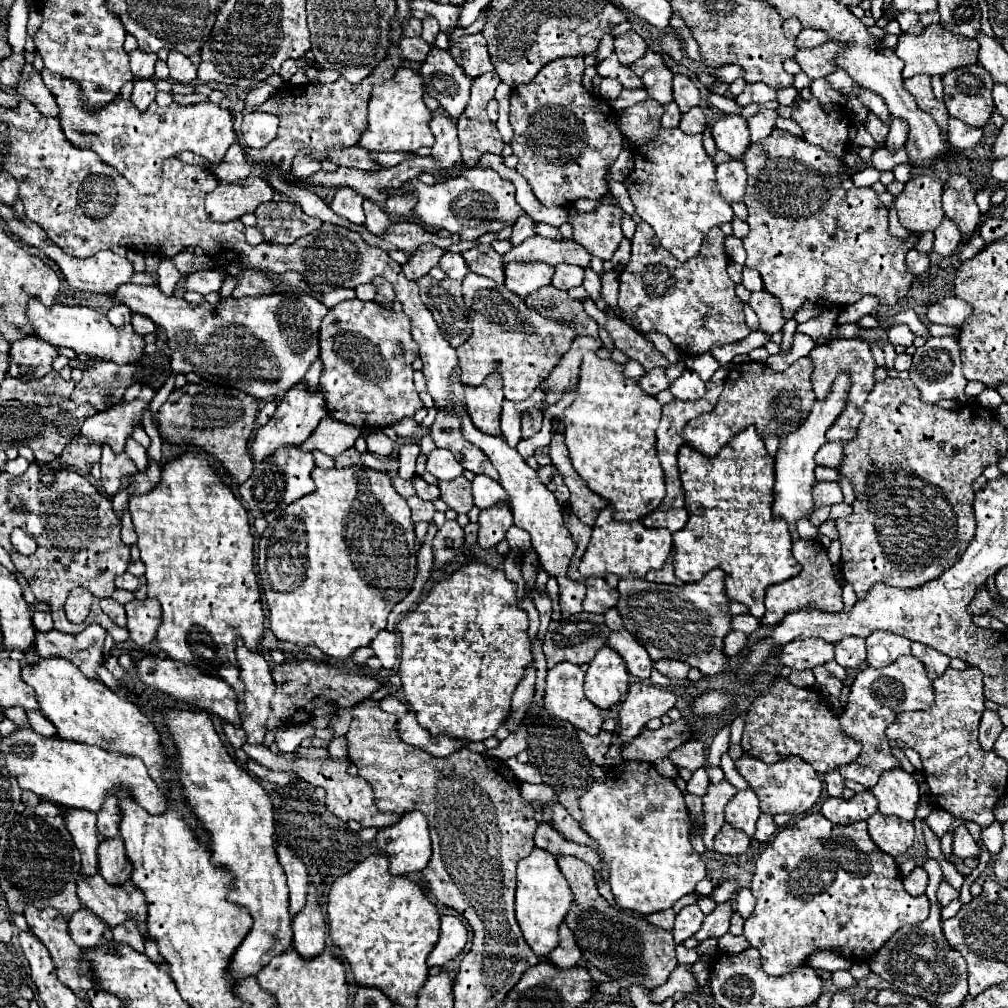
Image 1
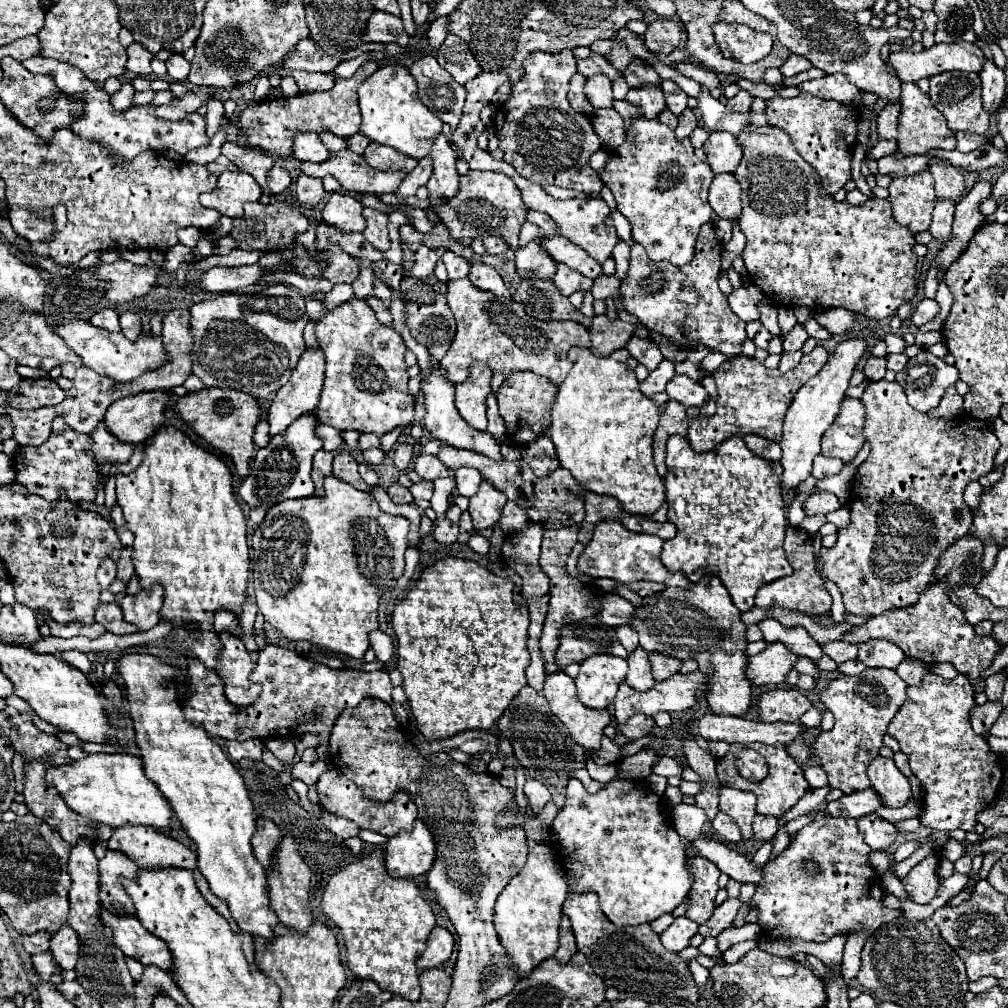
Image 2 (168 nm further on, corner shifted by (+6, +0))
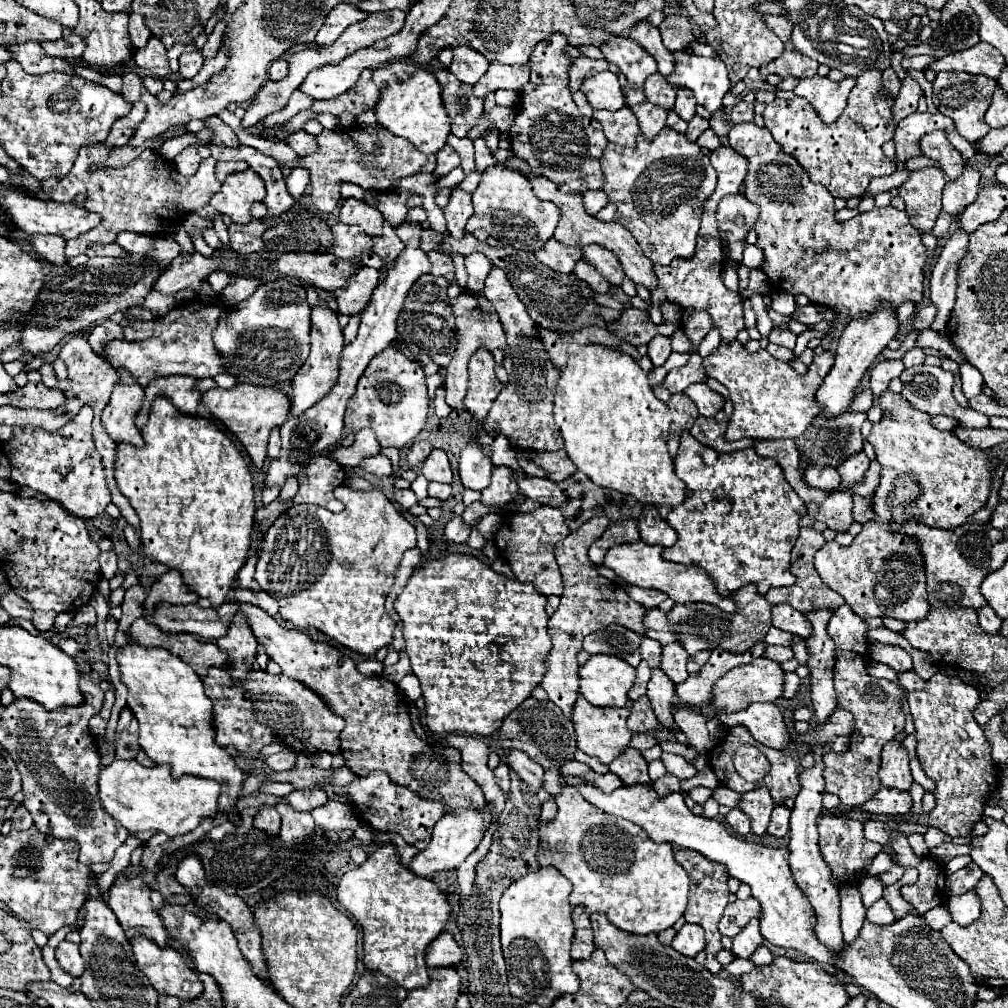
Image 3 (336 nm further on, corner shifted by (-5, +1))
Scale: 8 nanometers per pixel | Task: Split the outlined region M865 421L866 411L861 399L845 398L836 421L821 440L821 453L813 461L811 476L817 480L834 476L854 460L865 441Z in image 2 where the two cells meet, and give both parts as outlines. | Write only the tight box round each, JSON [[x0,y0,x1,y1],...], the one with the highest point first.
[[821,398,866,465],[811,453,844,480]]

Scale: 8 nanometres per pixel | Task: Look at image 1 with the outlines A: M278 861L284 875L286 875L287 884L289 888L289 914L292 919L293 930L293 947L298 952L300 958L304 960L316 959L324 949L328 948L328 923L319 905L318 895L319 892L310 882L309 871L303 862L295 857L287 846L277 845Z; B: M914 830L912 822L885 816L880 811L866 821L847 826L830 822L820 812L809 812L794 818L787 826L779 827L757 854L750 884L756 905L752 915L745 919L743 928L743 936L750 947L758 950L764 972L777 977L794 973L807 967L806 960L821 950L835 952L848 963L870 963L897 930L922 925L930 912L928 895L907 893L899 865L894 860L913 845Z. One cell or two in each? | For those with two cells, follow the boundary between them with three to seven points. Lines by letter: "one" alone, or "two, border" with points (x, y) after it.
A: two, border (310, 882), (305, 904), (292, 919)
B: two, border (866, 821), (866, 829), (870, 839), (883, 852), (894, 856)

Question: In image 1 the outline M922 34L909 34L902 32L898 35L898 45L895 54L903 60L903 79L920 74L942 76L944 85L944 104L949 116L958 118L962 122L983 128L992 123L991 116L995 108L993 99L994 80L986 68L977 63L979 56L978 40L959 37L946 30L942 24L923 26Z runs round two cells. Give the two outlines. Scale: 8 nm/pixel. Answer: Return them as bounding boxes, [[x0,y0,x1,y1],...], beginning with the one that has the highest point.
[[895,23,979,79],[941,63,995,129]]

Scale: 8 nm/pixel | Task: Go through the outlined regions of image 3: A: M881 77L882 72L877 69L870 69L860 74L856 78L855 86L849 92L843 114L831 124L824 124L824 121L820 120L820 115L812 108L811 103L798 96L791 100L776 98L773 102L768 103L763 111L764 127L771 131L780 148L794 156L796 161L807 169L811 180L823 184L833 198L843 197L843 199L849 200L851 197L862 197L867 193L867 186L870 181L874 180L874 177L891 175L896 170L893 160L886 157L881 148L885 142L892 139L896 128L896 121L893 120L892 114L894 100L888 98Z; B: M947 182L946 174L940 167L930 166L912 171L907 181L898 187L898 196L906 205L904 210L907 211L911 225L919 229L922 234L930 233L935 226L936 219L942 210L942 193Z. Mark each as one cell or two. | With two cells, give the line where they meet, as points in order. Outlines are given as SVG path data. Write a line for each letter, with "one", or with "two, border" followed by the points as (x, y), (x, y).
A: one
B: one

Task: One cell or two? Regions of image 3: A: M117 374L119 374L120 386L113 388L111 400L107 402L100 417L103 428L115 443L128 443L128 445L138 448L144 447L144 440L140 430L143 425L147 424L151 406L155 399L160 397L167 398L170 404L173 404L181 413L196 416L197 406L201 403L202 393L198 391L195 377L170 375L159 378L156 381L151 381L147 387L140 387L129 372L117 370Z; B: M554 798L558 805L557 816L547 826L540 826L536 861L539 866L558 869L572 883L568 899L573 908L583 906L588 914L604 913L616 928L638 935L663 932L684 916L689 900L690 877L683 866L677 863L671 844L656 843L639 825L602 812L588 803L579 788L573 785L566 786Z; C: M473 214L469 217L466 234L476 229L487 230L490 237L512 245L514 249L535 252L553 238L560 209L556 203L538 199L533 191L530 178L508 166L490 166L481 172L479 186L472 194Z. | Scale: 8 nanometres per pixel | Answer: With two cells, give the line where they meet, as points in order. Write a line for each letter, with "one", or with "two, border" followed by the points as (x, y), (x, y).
A: two, border (144, 387), (142, 403), (134, 417), (134, 424), (139, 430)
B: one
C: one

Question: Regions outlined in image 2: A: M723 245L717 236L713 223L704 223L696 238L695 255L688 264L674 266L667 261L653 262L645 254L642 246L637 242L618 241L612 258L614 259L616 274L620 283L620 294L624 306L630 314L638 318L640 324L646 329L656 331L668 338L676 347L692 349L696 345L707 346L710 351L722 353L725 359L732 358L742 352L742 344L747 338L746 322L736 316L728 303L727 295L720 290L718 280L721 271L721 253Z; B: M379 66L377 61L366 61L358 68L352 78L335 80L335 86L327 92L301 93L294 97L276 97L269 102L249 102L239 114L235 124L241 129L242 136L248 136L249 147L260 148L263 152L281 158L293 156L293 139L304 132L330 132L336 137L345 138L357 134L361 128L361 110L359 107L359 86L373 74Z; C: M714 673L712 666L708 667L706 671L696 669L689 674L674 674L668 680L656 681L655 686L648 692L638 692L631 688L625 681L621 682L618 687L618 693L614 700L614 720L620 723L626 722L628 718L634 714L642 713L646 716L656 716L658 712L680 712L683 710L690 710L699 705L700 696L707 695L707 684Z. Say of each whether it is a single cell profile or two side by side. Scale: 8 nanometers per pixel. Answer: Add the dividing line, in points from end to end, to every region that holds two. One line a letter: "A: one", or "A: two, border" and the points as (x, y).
A: two, border (630, 242), (628, 244), (628, 268), (622, 281)
B: one
C: one

